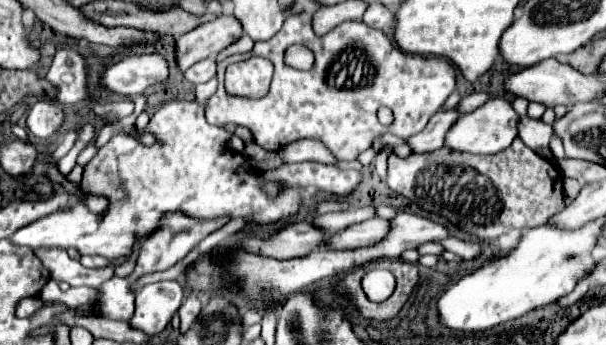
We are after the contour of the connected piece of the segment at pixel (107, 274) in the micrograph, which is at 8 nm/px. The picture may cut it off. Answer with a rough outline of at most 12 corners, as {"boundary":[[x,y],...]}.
{"boundary":[[65,249],[35,251],[51,279],[99,287],[113,267],[87,269]]}

